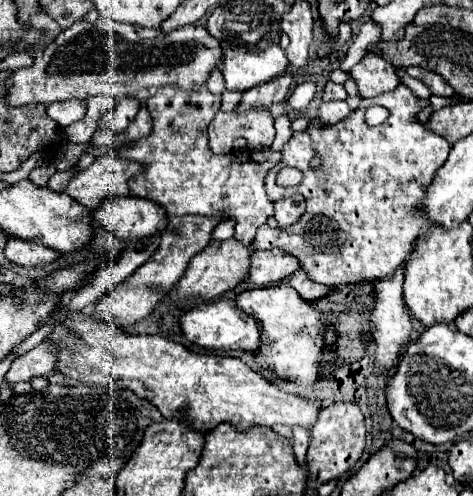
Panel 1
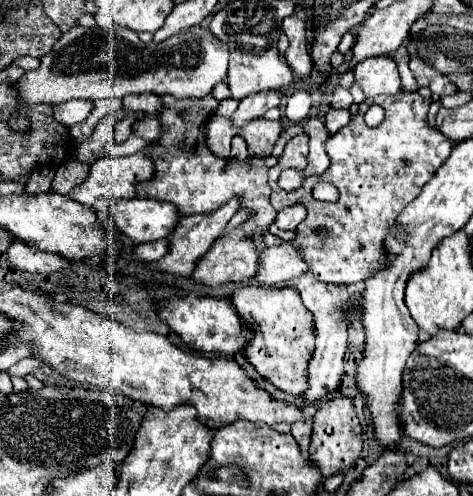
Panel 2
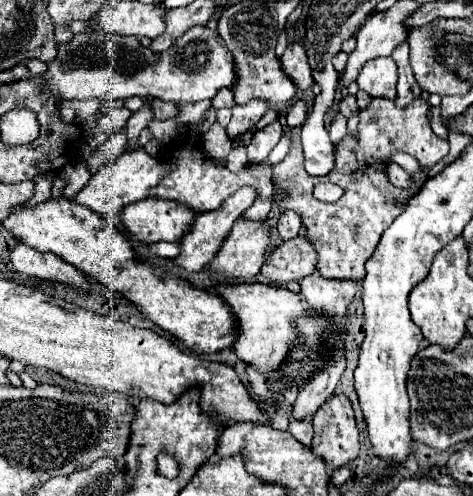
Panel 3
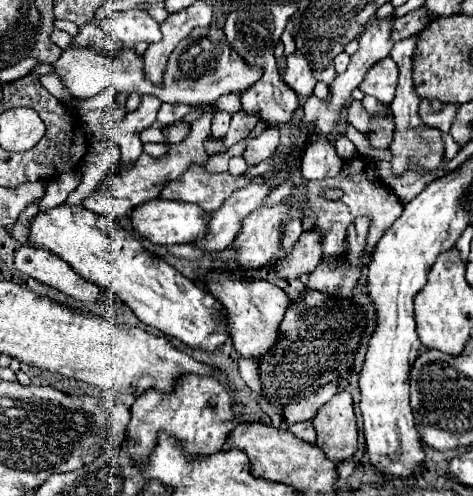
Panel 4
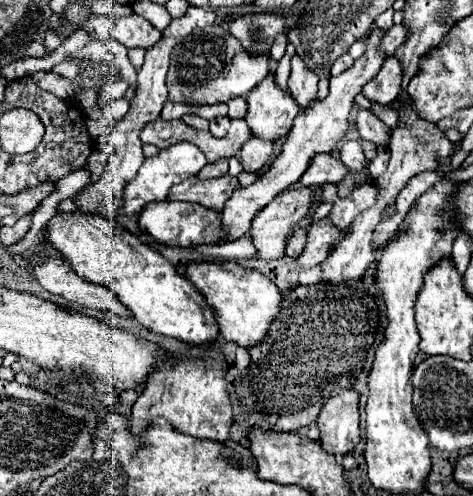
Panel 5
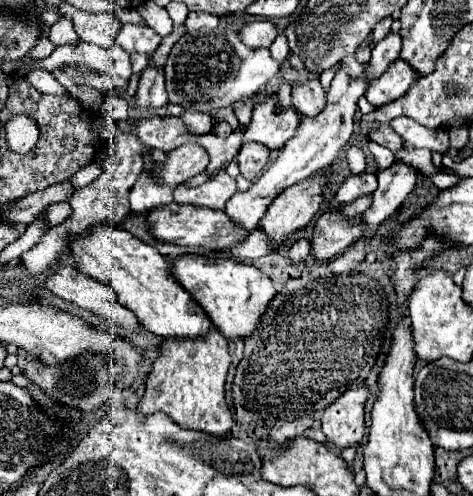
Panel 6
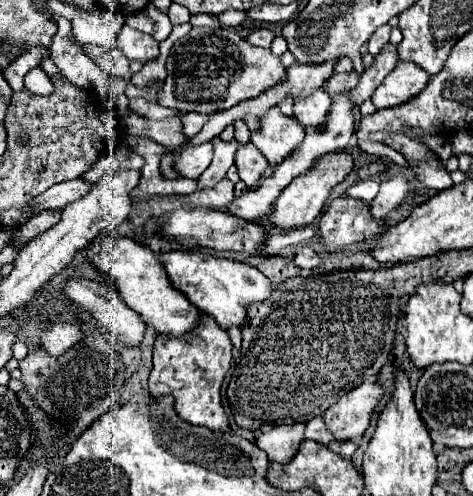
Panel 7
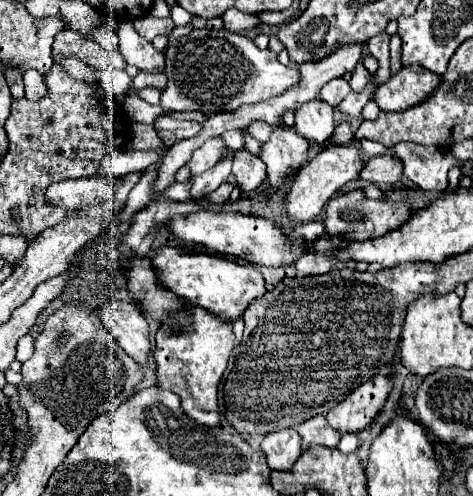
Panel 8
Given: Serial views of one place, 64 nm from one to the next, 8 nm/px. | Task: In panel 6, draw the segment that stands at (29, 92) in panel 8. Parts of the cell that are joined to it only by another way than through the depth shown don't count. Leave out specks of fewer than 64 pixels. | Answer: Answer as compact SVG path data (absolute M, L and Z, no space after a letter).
M40 68L30 70L30 72L26 74L26 80L28 80L38 92L44 92L44 94L56 94L56 96L60 96L60 94L66 92L66 88L64 88L64 86L52 76L52 72L48 72L48 70L40 70Z

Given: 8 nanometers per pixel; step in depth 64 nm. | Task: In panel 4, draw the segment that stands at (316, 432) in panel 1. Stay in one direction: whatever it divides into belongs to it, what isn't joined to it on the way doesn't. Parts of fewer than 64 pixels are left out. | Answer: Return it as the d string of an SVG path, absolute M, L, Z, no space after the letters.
M338 392L326 402L316 418L316 446L334 462L342 462L354 456L358 446L358 428L354 416L354 400L350 392Z

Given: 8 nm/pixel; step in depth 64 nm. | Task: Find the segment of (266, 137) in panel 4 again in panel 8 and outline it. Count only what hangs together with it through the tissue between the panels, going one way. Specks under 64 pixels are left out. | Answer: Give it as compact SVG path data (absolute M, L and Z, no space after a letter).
M246 150L234 154L232 174L236 176L236 184L242 192L254 192L266 182L264 162Z

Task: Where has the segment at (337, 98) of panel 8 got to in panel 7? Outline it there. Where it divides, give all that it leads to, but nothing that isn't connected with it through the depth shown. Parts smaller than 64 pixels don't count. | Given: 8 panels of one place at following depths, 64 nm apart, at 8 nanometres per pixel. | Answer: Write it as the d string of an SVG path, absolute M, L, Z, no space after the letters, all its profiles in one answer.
M355 70L350 73L338 73L334 74L326 84L324 84L324 90L328 92L330 98L336 98L348 90L354 89L359 82L359 76Z

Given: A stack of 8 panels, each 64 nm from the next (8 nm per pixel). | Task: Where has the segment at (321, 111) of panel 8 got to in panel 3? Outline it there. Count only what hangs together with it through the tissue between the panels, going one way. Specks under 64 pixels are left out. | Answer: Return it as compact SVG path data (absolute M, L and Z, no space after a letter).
M294 42L292 46L286 48L286 52L282 56L282 68L284 68L284 74L288 78L292 78L292 82L300 90L312 88L314 80L312 80L312 74L310 74L310 64L308 64L306 52L300 46L300 42Z

